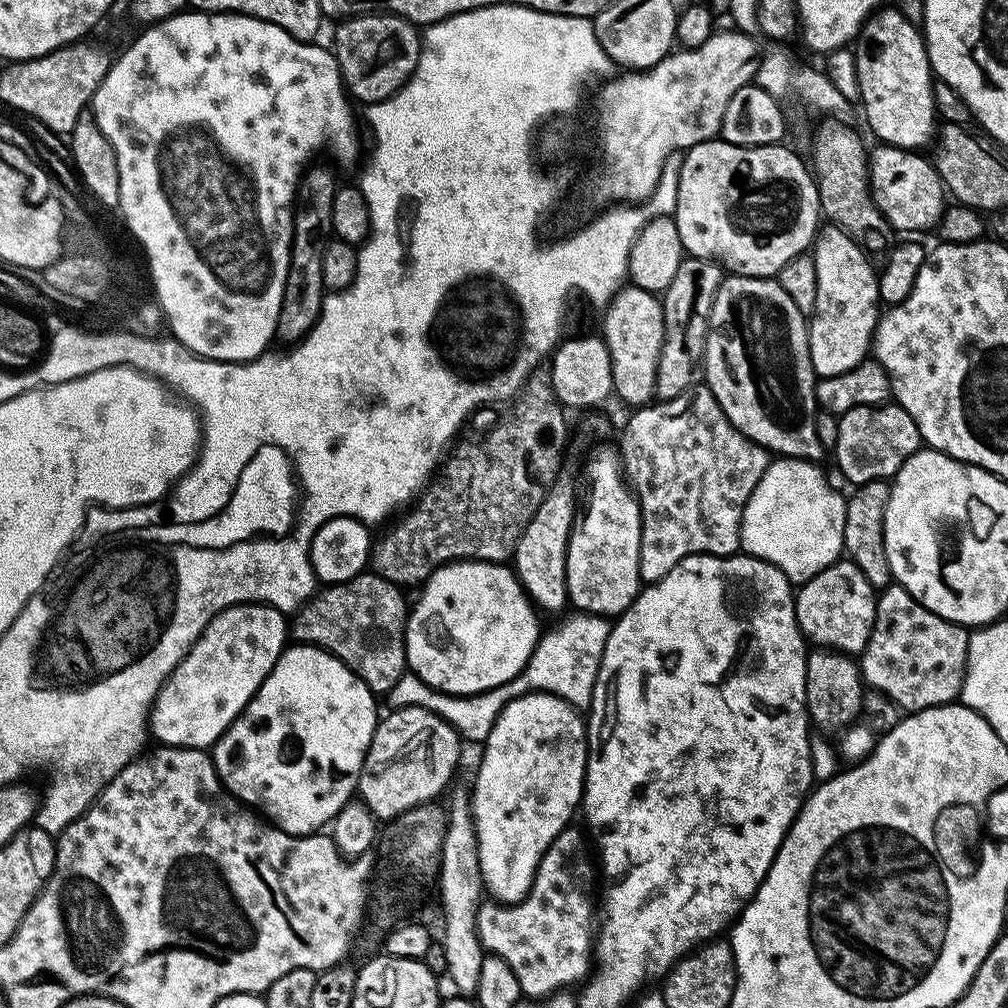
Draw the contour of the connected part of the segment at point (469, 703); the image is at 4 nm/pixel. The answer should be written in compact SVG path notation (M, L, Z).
M573 611L573 616L565 615L552 629L541 635L536 643L536 649L530 654L528 664L510 682L473 696L454 697L445 692L432 688L422 678L415 676L412 671L405 671L398 682L386 694L388 708L425 708L438 714L443 720L452 720L454 727L465 741L488 739L490 730L498 718L504 705L514 698L524 696L527 692L549 692L551 696L561 696L567 704L577 710L587 710L592 707L594 686L598 678L598 670L602 662L602 654L606 650L608 636L612 633L612 624L607 616L595 616L592 612Z

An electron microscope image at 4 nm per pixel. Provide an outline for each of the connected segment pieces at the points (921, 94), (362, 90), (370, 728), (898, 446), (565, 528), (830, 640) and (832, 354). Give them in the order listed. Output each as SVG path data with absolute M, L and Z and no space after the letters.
M885 6L864 21L854 41L857 82L860 87L859 107L864 107L864 120L879 143L893 148L924 150L938 132L934 102L934 73L928 61L923 31L905 18L899 7Z
M366 12L363 16L349 16L341 19L336 28L336 48L334 55L340 67L340 76L345 89L353 101L361 100L364 106L377 104L390 98L414 74L420 61L422 36L417 25L409 22L405 16L394 12Z
M293 643L291 646L285 647L284 652L278 658L278 662L262 682L260 689L253 694L252 701L241 710L234 723L220 735L220 739L216 741L211 749L210 755L213 764L216 765L216 773L220 775L220 781L224 783L225 789L231 792L240 803L248 805L253 810L259 810L275 827L280 828L283 832L288 832L292 836L310 836L319 833L323 829L320 828L323 824L324 827L331 825L332 819L347 806L349 800L353 799L354 793L357 791L362 762L366 758L368 747L374 738L374 730L378 723L376 700L377 697L368 689L366 682L357 678L332 653L324 648L318 648L314 644Z
M895 402L854 406L838 417L838 442L834 455L841 474L852 483L852 486L859 486L871 480L888 480L896 475L898 469L906 462L906 458L919 452L921 447L920 431L918 426L914 426L914 418L910 418L910 414L906 414L906 410Z
M567 474L561 475L549 488L542 506L530 518L526 530L518 538L514 553L514 571L524 591L528 593L537 609L548 612L565 611L564 604L569 603L568 583L566 582L566 558L568 557L568 539L572 523L578 511L578 488L572 485Z
M841 558L826 570L814 574L806 583L799 585L795 593L796 621L805 641L816 646L831 646L845 654L864 651L876 617L878 592L872 583L858 570L852 560Z
M824 226L819 229L810 254L814 258L814 270L818 270L818 302L810 313L808 325L808 345L810 362L817 377L837 376L854 370L863 360L869 359L872 336L876 332L876 321L882 315L880 282L877 269L872 269L869 253L850 238L850 234L835 226Z

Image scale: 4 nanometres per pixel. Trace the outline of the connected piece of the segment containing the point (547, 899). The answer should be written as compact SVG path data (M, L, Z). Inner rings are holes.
M569 826L561 830L558 838L554 838L554 842L550 842L550 846L546 850L546 854L542 858L542 862L536 871L536 877L532 883L531 890L526 894L526 898L522 898L516 904L502 904L499 902L481 903L478 914L476 915L476 925L478 926L478 934L480 935L480 945L484 947L485 953L493 956L500 956L504 962L510 966L510 970L514 970L514 975L518 978L518 986L521 993L528 998L545 998L553 996L558 992L571 989L571 984L575 986L583 985L588 979L594 968L594 921L598 916L598 904L594 899L592 901L592 887L598 884L598 872L594 867L594 860L588 857L588 848L584 845L584 836L576 829L576 826Z

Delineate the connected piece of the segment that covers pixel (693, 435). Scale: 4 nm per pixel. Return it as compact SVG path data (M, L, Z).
M707 386L691 388L678 394L678 398L652 402L633 412L636 413L624 428L618 451L628 486L640 503L641 581L661 580L687 556L737 555L741 551L740 523L744 507L750 494L754 494L754 486L758 486L762 474L766 474L770 463L768 449L746 438L732 425Z

